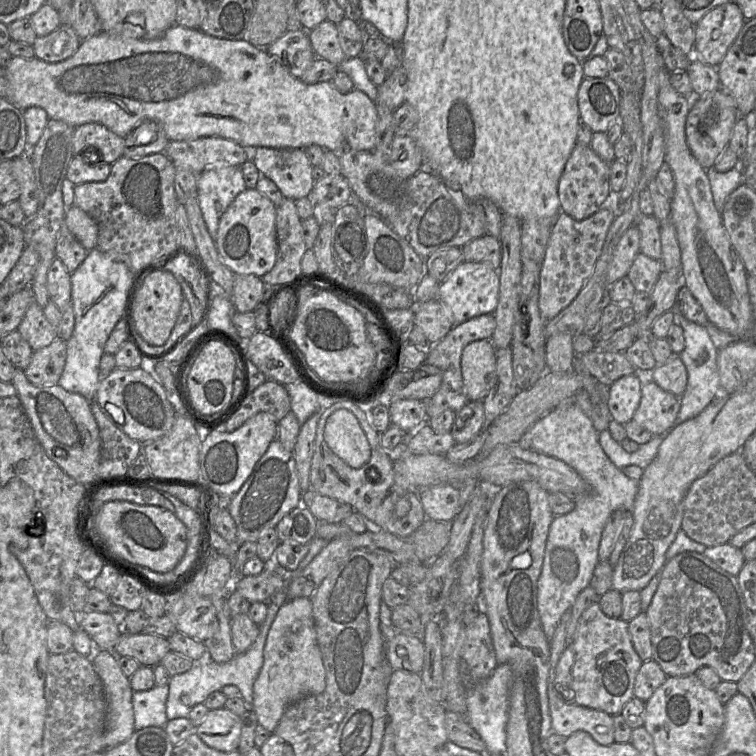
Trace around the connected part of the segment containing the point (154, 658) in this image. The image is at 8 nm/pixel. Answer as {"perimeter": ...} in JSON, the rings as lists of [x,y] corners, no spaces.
{"perimeter":[[[121,633],[117,644],[115,645],[113,652],[117,656],[131,657],[137,660],[140,666],[155,667],[161,662],[163,657],[171,651],[169,641],[157,635],[150,635],[145,633],[129,634]]]}

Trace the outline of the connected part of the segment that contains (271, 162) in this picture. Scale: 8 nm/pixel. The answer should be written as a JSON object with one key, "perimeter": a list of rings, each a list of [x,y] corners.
{"perimeter":[[[257,147],[253,162],[261,175],[271,179],[287,199],[308,197],[313,189],[313,166],[304,149]]]}

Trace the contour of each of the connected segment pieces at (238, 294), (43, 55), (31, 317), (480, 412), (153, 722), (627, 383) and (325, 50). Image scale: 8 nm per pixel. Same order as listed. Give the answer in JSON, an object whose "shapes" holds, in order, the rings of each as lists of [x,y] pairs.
{"shapes":[[[[248,274],[236,275],[231,301],[236,311],[246,313],[254,311],[266,289],[261,277]]],[[[60,24],[50,34],[37,36],[32,46],[36,58],[56,63],[71,57],[81,41],[72,26]]],[[[36,301],[27,308],[17,331],[29,343],[33,351],[47,347],[58,337],[57,330],[49,323]]],[[[470,401],[456,413],[451,434],[455,444],[472,440],[484,430],[484,407],[482,401]]],[[[155,685],[147,691],[134,691],[132,704],[134,712],[135,730],[146,727],[163,727],[167,723],[166,701],[169,694],[169,685]]],[[[626,375],[609,386],[607,406],[611,419],[625,424],[632,420],[641,399],[642,383],[635,375]]],[[[325,20],[308,31],[309,39],[316,57],[340,65],[346,59],[339,42],[337,25]]]]}

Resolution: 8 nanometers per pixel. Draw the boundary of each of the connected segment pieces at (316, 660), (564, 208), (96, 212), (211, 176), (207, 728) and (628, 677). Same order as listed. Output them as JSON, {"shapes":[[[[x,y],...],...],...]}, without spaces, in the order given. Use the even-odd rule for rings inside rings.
{"shapes":[[[[299,597],[287,600],[278,610],[267,635],[264,647],[263,666],[253,686],[253,710],[258,724],[274,733],[285,709],[294,702],[310,695],[317,695],[326,687],[326,672],[317,642],[316,629],[310,598]]],[[[577,143],[559,179],[561,212],[576,220],[584,220],[600,210],[601,205],[612,195],[610,165],[598,156],[591,146]]],[[[164,153],[142,158],[122,156],[111,165],[109,177],[103,182],[86,182],[75,185],[75,204],[89,214],[98,225],[97,247],[113,260],[124,262],[133,275],[155,261],[171,257],[183,250],[176,223],[178,198],[175,192],[176,167]]],[[[216,163],[197,175],[197,198],[209,234],[216,240],[220,218],[239,193],[247,189],[240,166]]],[[[227,708],[209,710],[195,733],[209,747],[221,751],[237,751],[240,734],[240,716]]],[[[598,602],[589,606],[582,614],[573,641],[563,651],[556,666],[554,688],[566,703],[601,710],[611,716],[619,715],[628,701],[634,697],[636,676],[643,661],[634,649],[628,622],[621,618],[610,618],[603,613]]]]}

